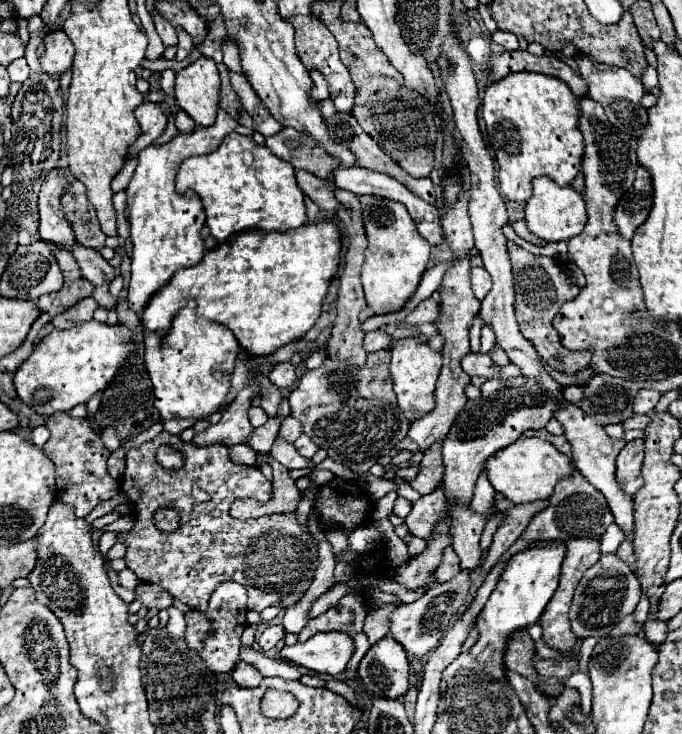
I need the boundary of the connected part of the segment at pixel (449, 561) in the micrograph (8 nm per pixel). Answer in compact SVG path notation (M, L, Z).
M447 547L445 557L443 557L443 565L435 571L435 577L437 577L437 581L449 581L457 571L461 571L457 555L455 555L455 551L451 547Z

